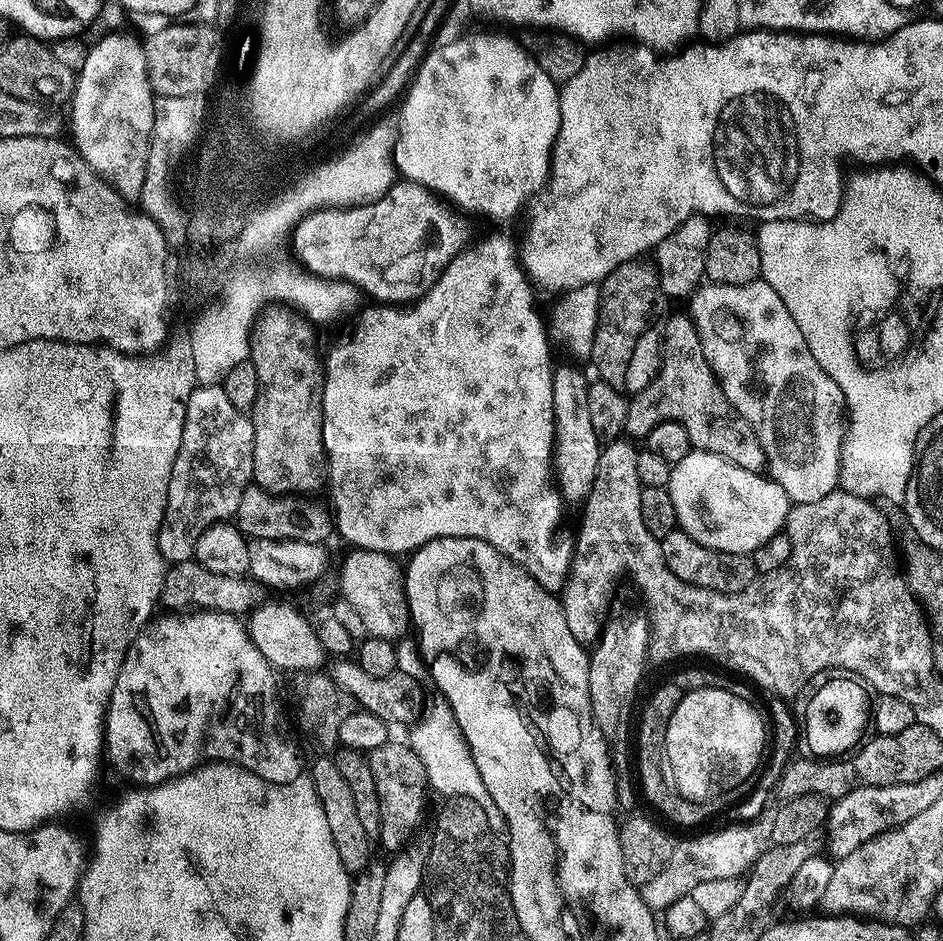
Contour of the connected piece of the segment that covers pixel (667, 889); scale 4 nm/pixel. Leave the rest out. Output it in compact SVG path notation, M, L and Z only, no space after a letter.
M736 826L740 828L724 828L721 832L704 832L693 840L684 840L672 849L672 857L667 866L650 882L639 889L639 895L653 913L663 913L678 898L691 896L698 882L711 882L713 878L740 878L751 869L758 859L756 852L756 832L752 826Z

